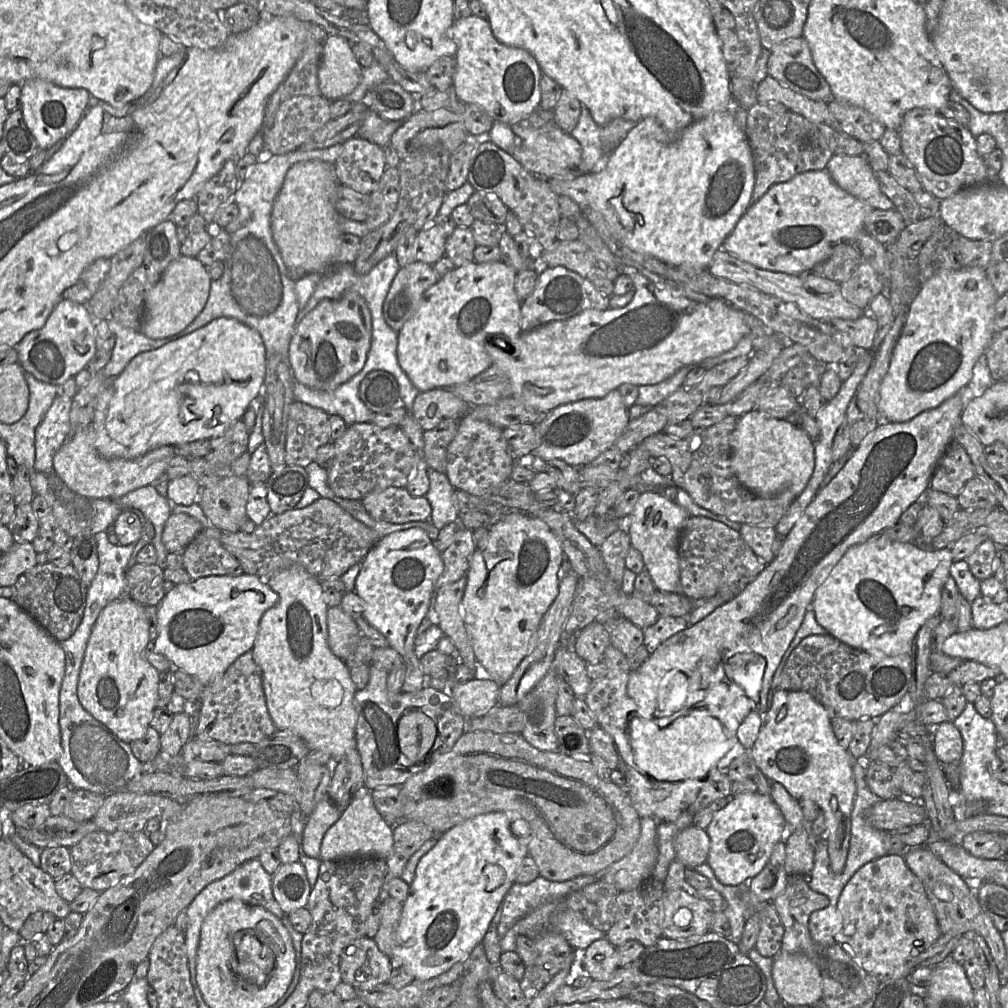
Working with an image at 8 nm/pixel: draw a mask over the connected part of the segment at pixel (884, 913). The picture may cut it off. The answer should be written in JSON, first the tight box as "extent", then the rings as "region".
{"extent":[835,855,942,982],"region":[[[885,855],[872,860],[860,867],[844,887],[837,903],[837,909],[841,914],[841,928],[835,935],[836,943],[840,944],[849,955],[868,973],[876,976],[881,982],[890,979],[909,977],[913,969],[913,959],[927,950],[942,935],[936,919],[933,907],[928,900],[922,883],[906,865],[900,855]]]}

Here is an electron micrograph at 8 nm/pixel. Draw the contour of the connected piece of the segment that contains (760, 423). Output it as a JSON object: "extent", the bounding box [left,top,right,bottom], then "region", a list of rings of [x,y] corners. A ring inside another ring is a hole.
{"extent":[730,409,814,498],"region":[[[753,409],[738,418],[730,436],[731,468],[740,483],[754,494],[768,498],[782,492],[799,496],[814,470],[814,443],[798,425]]]}

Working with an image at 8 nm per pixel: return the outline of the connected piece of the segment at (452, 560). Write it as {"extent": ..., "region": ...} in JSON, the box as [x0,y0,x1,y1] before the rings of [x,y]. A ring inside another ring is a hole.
{"extent":[434,527,475,593],"region":[[[460,527],[453,542],[441,553],[444,570],[435,583],[434,593],[440,587],[466,576],[475,549],[473,532],[465,527]]]}

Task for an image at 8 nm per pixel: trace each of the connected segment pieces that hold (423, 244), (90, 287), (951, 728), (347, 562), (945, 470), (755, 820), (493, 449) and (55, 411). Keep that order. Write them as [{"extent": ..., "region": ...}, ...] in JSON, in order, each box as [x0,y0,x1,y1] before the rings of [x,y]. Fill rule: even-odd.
[{"extent":[416,223,447,265],"region":[[[436,223],[419,231],[416,239],[416,260],[434,265],[445,256],[447,238],[441,226]]]},{"extent":[62,258,110,304],"region":[[[110,258],[95,260],[81,273],[78,281],[63,292],[62,297],[79,304],[86,304],[98,291],[109,269]]]},{"extent":[931,721,963,765],"region":[[[952,721],[934,727],[931,739],[934,754],[940,763],[946,765],[959,762],[963,754],[963,741]]]},{"extent":[221,497,378,582],"region":[[[322,497],[302,509],[294,508],[282,514],[270,514],[252,533],[223,532],[221,536],[222,546],[239,561],[244,574],[257,576],[265,582],[293,565],[303,566],[320,582],[331,576],[341,577],[350,567],[362,562],[378,540],[376,531],[356,520],[336,502]]]},{"extent":[929,440,975,497],"region":[[[952,440],[935,467],[929,488],[957,497],[975,475],[969,455],[956,440]]]},{"extent":[706,791,788,886],"region":[[[758,791],[734,796],[724,808],[714,814],[706,832],[710,838],[707,863],[722,884],[733,886],[756,876],[768,863],[774,845],[779,841],[785,842],[788,836],[786,821],[781,810],[771,796],[760,794]]]},{"extent":[445,414,517,497],"region":[[[465,414],[458,421],[457,433],[447,448],[445,474],[456,490],[482,497],[490,494],[498,485],[511,479],[513,465],[517,463],[508,451],[503,428]]]},{"extent":[35,395,72,473],"region":[[[57,395],[35,431],[35,470],[53,473],[53,458],[71,437],[70,410],[72,400]]]}]

